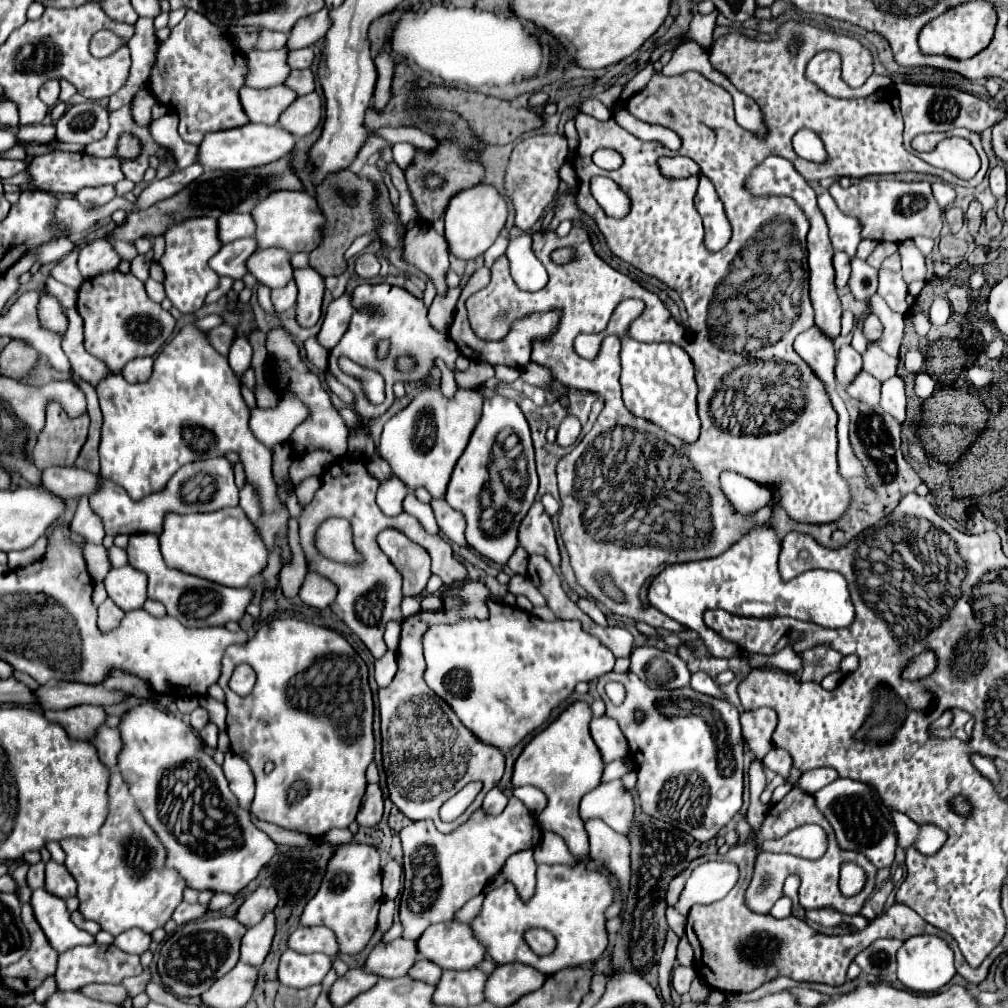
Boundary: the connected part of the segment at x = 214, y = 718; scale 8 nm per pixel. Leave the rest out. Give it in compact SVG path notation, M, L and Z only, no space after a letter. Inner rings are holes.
M199 696L199 706L203 706L209 712L209 720L217 724L219 730L225 730L225 704L217 704L211 696Z

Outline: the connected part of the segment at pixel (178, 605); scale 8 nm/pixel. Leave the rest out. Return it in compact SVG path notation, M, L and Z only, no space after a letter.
M143 532L143 534L129 536L129 544L127 544L125 550L127 550L127 556L129 556L129 566L145 572L147 578L149 578L147 596L151 600L163 602L163 606L167 608L167 614L177 618L181 624L185 624L189 628L223 626L229 620L237 622L237 620L241 620L247 604L253 598L253 592L249 588L227 588L227 586L219 586L215 582L185 574L181 570L169 568L163 560L161 550L159 550L157 534Z

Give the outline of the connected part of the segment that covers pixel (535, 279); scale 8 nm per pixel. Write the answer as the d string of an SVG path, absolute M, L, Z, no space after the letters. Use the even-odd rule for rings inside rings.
M531 234L513 238L507 248L507 260L511 264L511 276L521 290L541 290L547 284L547 270L531 250Z

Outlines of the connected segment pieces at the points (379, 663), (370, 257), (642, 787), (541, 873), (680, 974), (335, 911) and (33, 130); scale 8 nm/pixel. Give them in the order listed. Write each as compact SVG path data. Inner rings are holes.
M387 650L383 658L375 660L375 680L379 684L379 688L385 688L393 676L397 672L397 658L395 658L395 652Z
M357 254L355 258L355 272L361 278L375 278L379 274L379 260L375 254Z
M631 670L623 672L623 674L609 672L609 674L601 676L601 678L599 678L599 684L597 684L597 692L599 692L599 696L603 698L603 702L605 702L605 706L607 706L607 716L609 716L609 718L615 718L615 720L619 722L619 726L621 726L627 742L629 742L629 750L631 750L629 756L631 756L631 758L635 760L635 764L637 764L637 784L635 784L635 790L637 790L637 794L639 794L641 810L643 810L645 814L657 818L657 820L665 820L665 822L669 822L669 824L675 824L677 828L689 832L689 834L691 834L695 840L699 840L699 842L707 842L707 840L715 838L715 836L719 834L719 830L721 830L723 826L727 826L727 824L731 822L731 818L733 818L733 816L741 810L741 806L743 806L743 748L745 748L745 742L743 742L743 736L741 736L741 724L739 724L739 712L737 712L737 708L735 708L733 704L725 702L725 700L715 700L715 698L711 698L711 696L699 694L699 692L695 692L695 690L689 688L689 686L677 688L677 690L653 690L653 688L649 688L643 680L639 680L637 674L633 674ZM611 680L619 680L619 682L625 686L625 690L627 690L627 698L625 698L625 702L623 702L621 706L613 706L611 700L607 698L605 690L603 690L605 684L611 682ZM635 712L641 712L641 714L643 714L643 720L637 720L637 718L635 718Z
M577 860L575 866L559 864L539 864L537 868L537 892L531 902L523 902L511 882L505 882L501 888L491 890L483 902L481 916L471 922L477 938L487 946L489 956L497 964L523 962L545 976L555 974L567 966L579 966L585 962L595 962L605 952L609 938L605 930L605 910L613 904L617 894L611 874L605 870L589 870L583 860ZM529 928L545 928L555 940L557 948L549 956L535 956L531 948L521 940L523 932Z
M677 966L673 968L673 976L671 976L671 984L673 988L679 992L679 994L685 994L689 992L689 986L695 978L695 968L685 968L685 966Z
M345 844L339 846L335 856L329 860L325 880L319 892L305 906L301 924L329 926L339 940L341 954L357 954L371 942L377 930L377 914L381 898L383 892L381 892L379 852L367 844Z
M33 124L33 126L21 126L17 132L17 138L21 142L39 142L49 144L55 140L55 126L53 124Z

